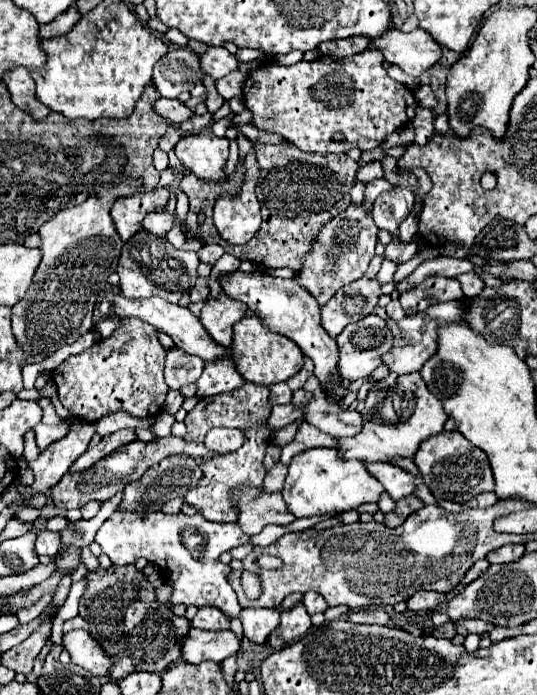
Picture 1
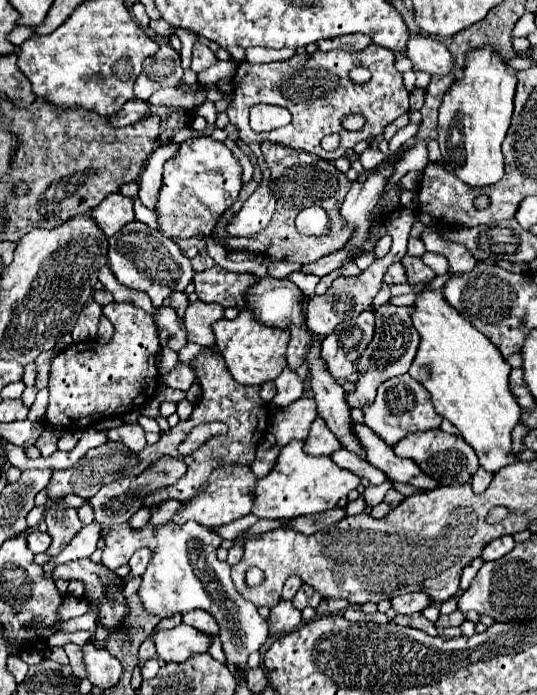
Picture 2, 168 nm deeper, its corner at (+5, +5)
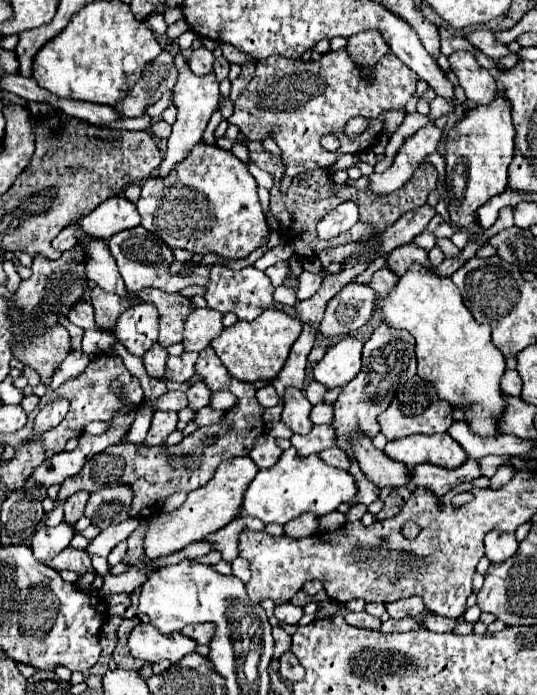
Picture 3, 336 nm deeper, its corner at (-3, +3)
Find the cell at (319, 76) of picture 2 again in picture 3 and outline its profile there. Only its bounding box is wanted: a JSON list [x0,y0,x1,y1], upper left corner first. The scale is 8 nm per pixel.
[228,50,418,194]

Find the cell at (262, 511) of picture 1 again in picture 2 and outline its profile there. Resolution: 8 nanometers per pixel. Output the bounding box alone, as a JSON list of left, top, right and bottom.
[172,464,256,528]

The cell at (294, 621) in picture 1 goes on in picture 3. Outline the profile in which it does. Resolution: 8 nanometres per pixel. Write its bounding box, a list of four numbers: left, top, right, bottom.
[274,602,302,624]

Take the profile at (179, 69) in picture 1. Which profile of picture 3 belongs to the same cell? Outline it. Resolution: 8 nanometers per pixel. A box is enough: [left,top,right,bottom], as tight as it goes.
[116,50,178,118]

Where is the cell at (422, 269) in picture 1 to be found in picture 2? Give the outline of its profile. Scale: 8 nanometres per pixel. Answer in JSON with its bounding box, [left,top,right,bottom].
[384,262,406,286]

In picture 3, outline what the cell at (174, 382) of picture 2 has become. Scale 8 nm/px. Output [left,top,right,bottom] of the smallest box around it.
[186,382,210,410]

